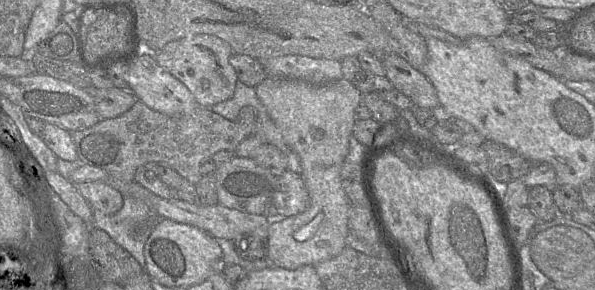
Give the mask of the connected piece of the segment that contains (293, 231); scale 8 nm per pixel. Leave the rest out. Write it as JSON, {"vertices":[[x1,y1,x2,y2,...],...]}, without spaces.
{"vertices":[[268,76,255,87,256,94,268,115,281,133,285,143,300,157,302,179,309,192,308,208,297,215,270,224,267,237,267,259,271,267,294,270,304,265,314,265,338,256,346,247,351,203,343,190,341,167,349,153,349,140,356,121,355,110,362,103,363,94,345,78,322,85]]}

